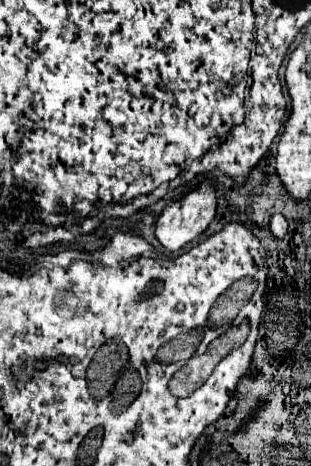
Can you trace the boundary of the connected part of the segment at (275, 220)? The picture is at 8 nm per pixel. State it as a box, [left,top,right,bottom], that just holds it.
[268,214,288,239]

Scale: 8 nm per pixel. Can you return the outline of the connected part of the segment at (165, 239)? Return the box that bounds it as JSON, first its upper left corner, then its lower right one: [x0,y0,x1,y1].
[156,183,216,251]

